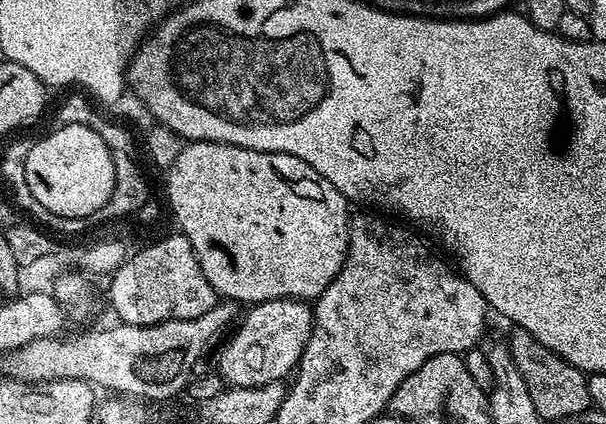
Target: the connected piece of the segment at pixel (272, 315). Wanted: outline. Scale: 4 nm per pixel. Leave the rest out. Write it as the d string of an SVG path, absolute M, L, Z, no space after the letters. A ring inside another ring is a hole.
M293 297L261 301L259 305L251 306L244 322L235 326L236 334L220 353L218 372L221 378L229 386L238 387L283 382L300 364L300 356L312 334L312 310L309 302L295 301Z

